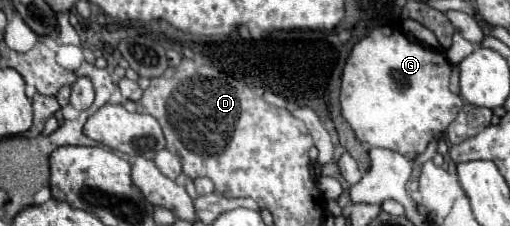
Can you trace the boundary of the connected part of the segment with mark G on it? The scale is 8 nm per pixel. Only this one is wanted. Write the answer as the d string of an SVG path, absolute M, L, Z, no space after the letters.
M380 25L372 29L366 37L362 37L352 47L346 59L342 87L340 87L342 117L350 123L360 143L366 141L370 147L384 147L402 153L408 159L414 159L420 153L424 153L430 141L446 133L448 125L456 119L458 111L464 105L462 97L454 95L448 89L448 81L450 81L450 63L442 51L430 49L406 37L400 29L394 29L390 25Z

